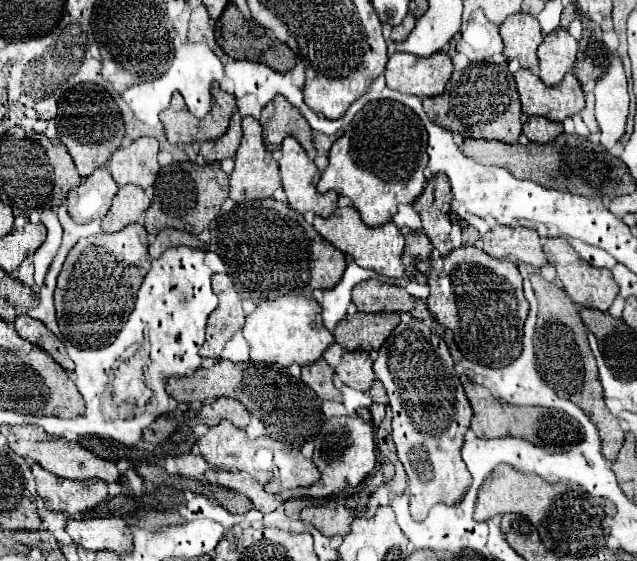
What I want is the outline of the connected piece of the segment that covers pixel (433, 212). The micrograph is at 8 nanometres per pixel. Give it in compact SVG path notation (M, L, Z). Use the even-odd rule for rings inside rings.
M433 178L427 184L433 184L433 190L429 192L429 198L419 198L415 202L415 210L421 216L423 230L429 236L431 244L441 252L441 256L447 256L453 246L449 240L451 232L451 220L449 220L449 202L451 202L451 188L445 184L437 184L439 180Z

